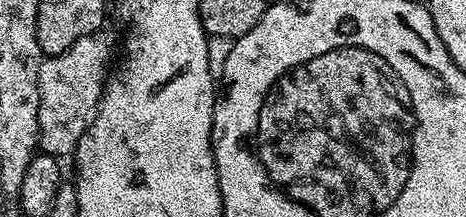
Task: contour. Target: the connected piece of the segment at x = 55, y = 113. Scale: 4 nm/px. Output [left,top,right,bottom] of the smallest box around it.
[38,29,113,156]

